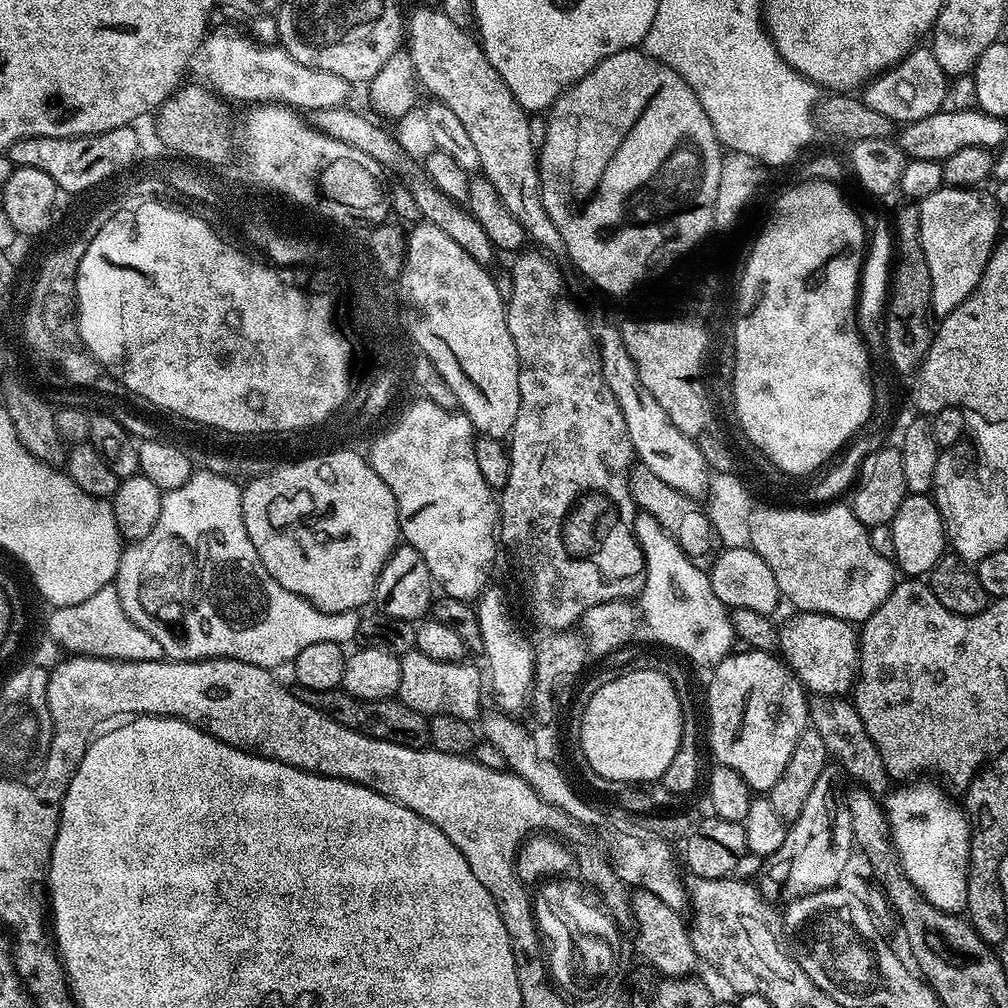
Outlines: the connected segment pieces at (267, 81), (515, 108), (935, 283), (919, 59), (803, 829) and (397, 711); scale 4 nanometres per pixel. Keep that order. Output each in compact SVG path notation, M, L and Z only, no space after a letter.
M209 31L188 63L191 79L202 88L211 90L217 97L228 100L245 100L245 105L282 104L304 114L330 110L349 103L347 80L326 70L302 66L294 57L276 44L261 44L251 35L240 32Z
M439 7L416 8L412 17L409 15L406 20L406 55L412 60L416 79L423 91L425 88L432 98L450 106L450 110L454 110L454 115L466 128L466 134L470 134L470 142L474 142L474 150L478 150L480 172L492 183L494 190L502 194L502 202L506 202L510 214L514 214L514 218L522 222L522 230L526 230L528 240L536 243L533 245L545 253L563 253L562 234L558 234L558 226L550 222L550 214L546 214L546 206L542 206L538 149L533 146L530 138L529 113L517 102L514 94L510 94L510 86L502 82L498 70L490 66L479 39L473 33L472 37L470 33L471 31L454 26L454 22L450 22L450 18L446 18Z
M939 188L934 194L930 194L925 200L919 201L920 205L920 241L922 242L922 250L926 254L926 266L930 266L930 312L933 317L943 318L949 316L954 310L958 310L958 306L962 306L962 302L966 302L966 298L978 286L978 282L984 273L984 267L988 265L988 259L992 256L992 250L998 243L998 235L1001 231L1000 214L998 204L992 200L987 200L984 196L979 196L979 191L971 188Z
M917 46L899 63L876 76L863 89L862 99L870 106L870 110L878 110L878 114L886 114L886 118L911 122L941 111L948 82L949 77L944 75L942 66L938 66L931 47Z
M826 770L818 782L814 782L814 790L810 790L810 798L806 798L802 814L789 823L782 846L778 846L778 850L774 850L774 854L763 861L758 887L765 900L787 902L837 887L843 872L840 856L832 849L832 776L831 771Z
M343 687L330 690L303 689L302 699L314 710L326 714L334 722L346 726L355 732L366 734L370 738L378 738L382 742L394 742L407 748L427 748L429 717L418 710L410 710L399 698L391 700L363 700L354 698L354 694L345 692Z

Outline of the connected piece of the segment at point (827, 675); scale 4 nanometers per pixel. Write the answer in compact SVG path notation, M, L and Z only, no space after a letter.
M800 612L780 628L778 650L784 663L809 693L844 698L853 691L860 667L860 638L849 621L821 612Z

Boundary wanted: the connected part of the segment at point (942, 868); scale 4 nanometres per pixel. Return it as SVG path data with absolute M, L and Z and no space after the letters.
M915 784L897 787L900 788L897 792L894 790L887 795L886 811L892 827L892 841L896 843L900 861L910 882L914 882L914 886L918 886L918 890L922 890L924 897L938 910L959 913L966 902L968 850L972 829L968 827L968 818L963 807L957 801L955 804L954 801L947 800L943 787L940 789L931 788L928 784Z

